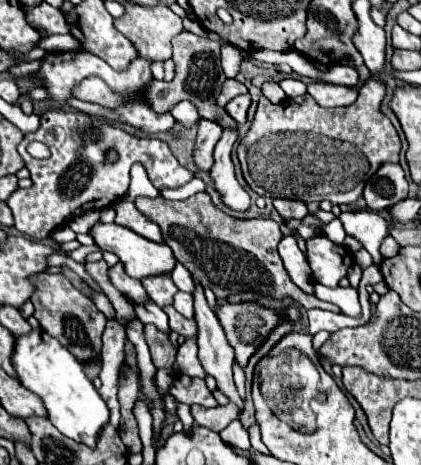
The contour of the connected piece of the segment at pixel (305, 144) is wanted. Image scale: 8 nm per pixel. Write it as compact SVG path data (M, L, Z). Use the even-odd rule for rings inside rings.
M369 79L361 91L357 101L351 107L337 107L337 109L323 109L311 99L311 95L283 99L283 103L273 105L269 99L261 97L257 105L255 119L251 129L241 139L247 147L247 185L263 197L283 197L283 199L297 199L297 201L325 201L329 199L333 205L349 205L353 203L367 183L367 179L381 167L381 163L397 163L401 141L391 125L391 121L379 111L379 105L385 97L385 85L381 81Z

